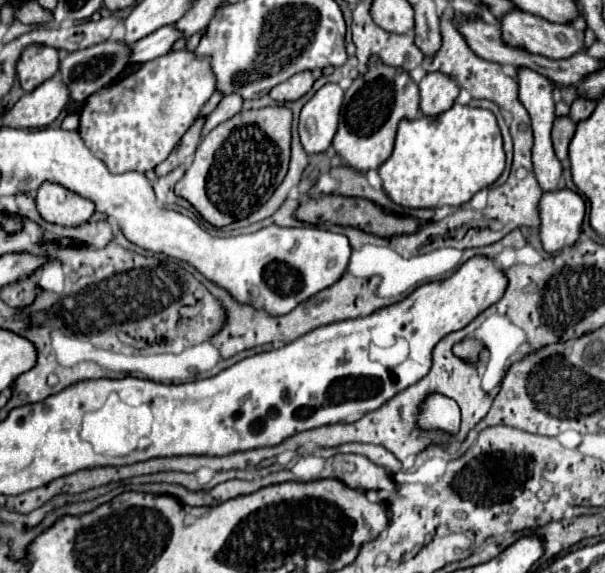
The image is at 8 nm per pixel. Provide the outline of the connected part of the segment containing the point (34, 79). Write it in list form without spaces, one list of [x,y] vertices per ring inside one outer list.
[[[42,44],[28,46],[22,52],[18,60],[18,68],[16,68],[20,86],[26,92],[38,88],[42,82],[46,82],[58,72],[58,66],[60,66],[60,58],[58,58],[56,48],[42,46]]]

